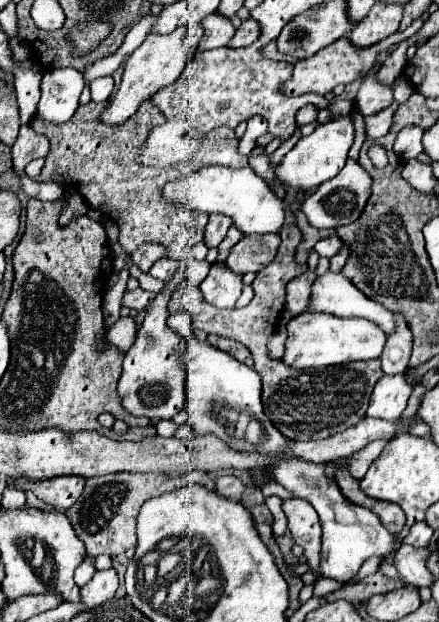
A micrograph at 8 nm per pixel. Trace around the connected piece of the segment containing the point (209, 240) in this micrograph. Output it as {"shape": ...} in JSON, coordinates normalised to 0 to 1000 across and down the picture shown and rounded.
{"shape":[[[508,344],[476,347],[472,367],[467,367],[467,392],[472,392],[476,399],[499,395],[499,389],[513,383],[522,363],[526,363],[526,350],[522,350],[522,347],[508,347]]]}

